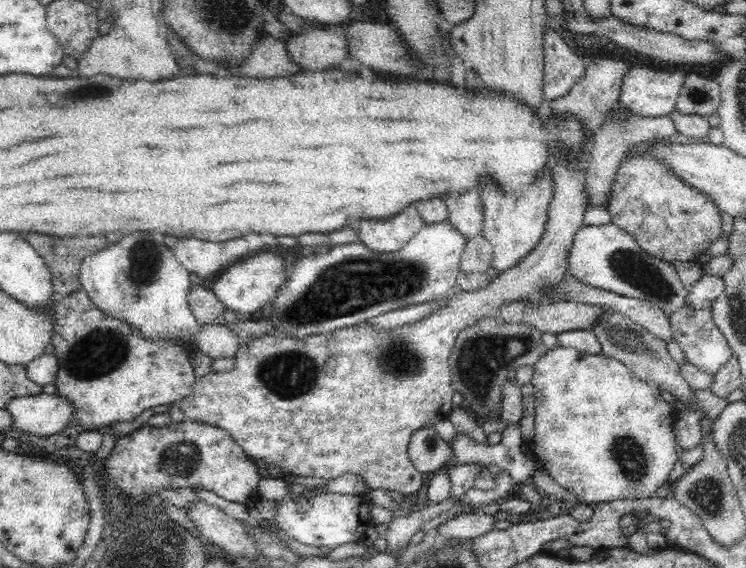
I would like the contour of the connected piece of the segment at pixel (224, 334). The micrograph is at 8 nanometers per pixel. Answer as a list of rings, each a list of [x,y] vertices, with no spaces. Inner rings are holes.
[[[220,325],[200,326],[196,333],[194,347],[212,360],[233,358],[236,354],[239,338],[229,328]]]

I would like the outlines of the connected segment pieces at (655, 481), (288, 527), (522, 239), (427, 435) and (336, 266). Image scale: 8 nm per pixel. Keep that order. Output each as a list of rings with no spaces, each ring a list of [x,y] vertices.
[[[555,347],[550,349],[548,354],[544,354],[533,368],[535,376],[532,380],[534,386],[534,398],[536,399],[535,412],[533,414],[534,428],[533,436],[529,443],[532,456],[535,458],[538,466],[548,472],[556,481],[558,486],[569,490],[575,494],[581,503],[593,505],[595,503],[614,502],[617,500],[640,500],[654,498],[663,494],[669,487],[670,474],[678,462],[678,450],[676,449],[677,440],[673,424],[676,411],[672,404],[664,401],[660,396],[660,389],[640,381],[626,366],[612,358],[606,358],[604,355],[590,355],[584,352],[578,352],[573,348]]]
[[[280,478],[260,480],[255,499],[276,500],[280,503],[277,524],[287,540],[296,540],[306,546],[334,550],[348,542],[366,540],[366,530],[370,526],[370,506],[364,505],[361,495],[312,494],[310,498],[299,498],[288,494],[290,481]]]
[[[544,164],[542,174],[536,176],[532,180],[532,184],[528,184],[528,190],[522,196],[513,197],[510,194],[500,194],[500,188],[494,186],[496,184],[494,180],[492,180],[492,184],[486,184],[486,188],[482,190],[482,204],[484,204],[482,236],[486,238],[486,241],[488,241],[493,249],[493,274],[500,274],[513,268],[539,244],[542,234],[544,234],[548,209],[552,202],[552,174],[550,172],[552,172],[550,166]]]
[[[421,428],[410,437],[408,458],[418,472],[432,473],[444,467],[451,454],[449,446],[433,428]]]
[[[446,219],[445,221],[435,222],[429,225],[425,224],[422,228],[422,231],[416,232],[416,235],[412,236],[409,242],[397,252],[376,252],[370,250],[370,248],[367,248],[362,243],[353,243],[343,246],[336,246],[334,248],[331,247],[330,252],[324,255],[299,255],[296,262],[292,265],[292,270],[288,276],[286,284],[282,284],[282,288],[280,288],[278,296],[276,296],[276,298],[272,300],[275,301],[275,304],[270,315],[270,320],[273,320],[273,322],[275,322],[274,325],[278,327],[278,332],[276,332],[275,334],[280,334],[282,337],[304,338],[310,335],[318,335],[320,333],[330,333],[332,331],[335,331],[336,329],[359,325],[360,323],[363,323],[364,320],[376,318],[376,316],[380,316],[380,314],[399,310],[400,308],[406,308],[408,306],[411,306],[412,304],[418,305],[432,302],[436,299],[443,299],[454,289],[457,288],[460,260],[462,254],[464,254],[465,252],[469,240],[470,239],[468,237],[464,237],[464,234],[461,234],[458,231],[458,228],[454,227],[454,225],[452,225],[452,223],[450,223],[450,221]]]

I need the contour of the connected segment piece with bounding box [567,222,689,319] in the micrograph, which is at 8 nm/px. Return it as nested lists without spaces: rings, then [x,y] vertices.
[[[612,222],[580,228],[569,253],[567,273],[594,288],[649,301],[662,309],[668,319],[685,306],[689,294],[669,262],[645,252],[634,237]]]

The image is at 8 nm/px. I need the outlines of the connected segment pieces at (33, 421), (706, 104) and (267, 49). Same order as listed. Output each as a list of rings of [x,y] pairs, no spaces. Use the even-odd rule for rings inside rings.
[[[53,395],[19,396],[5,406],[11,418],[12,432],[24,436],[52,436],[69,425],[72,407],[63,398]]]
[[[688,73],[675,104],[675,112],[707,117],[716,112],[721,103],[721,88],[715,77]]]
[[[269,34],[256,44],[246,66],[234,68],[232,74],[250,76],[250,78],[280,78],[280,76],[298,76],[304,72],[302,66],[290,57],[286,44]]]

